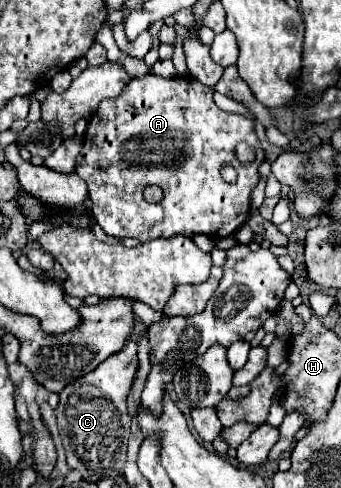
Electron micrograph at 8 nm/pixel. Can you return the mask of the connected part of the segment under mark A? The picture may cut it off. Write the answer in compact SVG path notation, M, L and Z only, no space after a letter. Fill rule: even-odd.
M146 74L132 78L118 98L102 100L96 114L88 122L84 134L84 146L76 160L76 174L88 184L90 212L106 234L120 238L136 238L140 242L156 240L160 236L196 236L204 234L210 238L232 236L248 218L250 192L258 184L258 168L266 160L266 152L254 130L254 120L224 112L214 102L214 88L200 84L192 76L160 78ZM248 142L256 148L256 160L248 166L240 166L234 158L234 146ZM232 166L238 172L238 182L228 184L222 178L222 168ZM164 170L164 182L158 176ZM150 184L164 184L164 200L160 204L148 204L144 200L144 188Z

